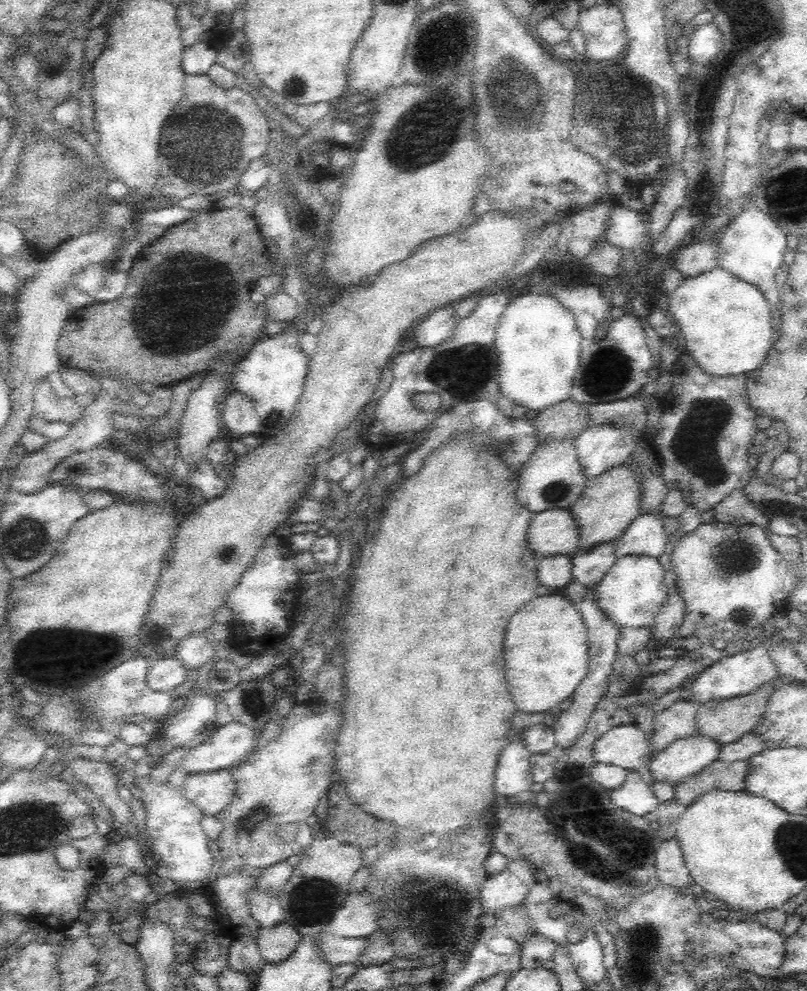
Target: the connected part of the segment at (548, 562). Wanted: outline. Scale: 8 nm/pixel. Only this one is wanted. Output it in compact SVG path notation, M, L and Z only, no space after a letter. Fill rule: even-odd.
M572 556L541 557L536 568L539 585L548 589L562 588L573 581Z

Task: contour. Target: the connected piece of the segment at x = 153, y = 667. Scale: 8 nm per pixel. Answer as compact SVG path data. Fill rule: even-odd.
M175 656L162 658L149 664L146 683L156 692L170 694L174 688L178 688L187 680L188 672L188 667Z

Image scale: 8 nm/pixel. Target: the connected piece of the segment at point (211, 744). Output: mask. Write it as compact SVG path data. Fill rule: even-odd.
M232 721L224 726L217 727L211 736L201 743L195 743L182 750L178 760L176 770L183 771L185 776L190 773L207 773L230 769L244 762L257 742L257 734L250 727L240 724L240 722Z

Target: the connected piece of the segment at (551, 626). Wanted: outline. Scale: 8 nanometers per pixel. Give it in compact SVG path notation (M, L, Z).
M558 594L536 595L508 622L504 638L506 682L517 710L550 712L578 688L588 672L588 635L575 603Z

